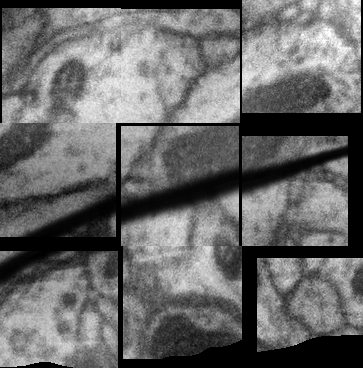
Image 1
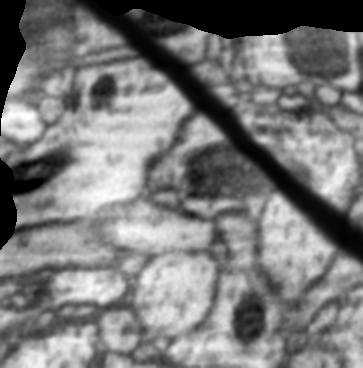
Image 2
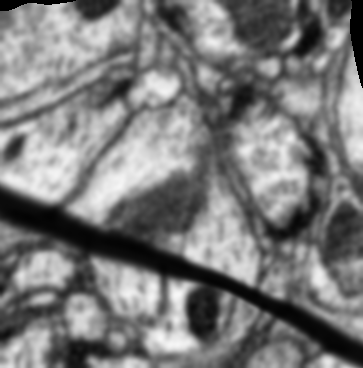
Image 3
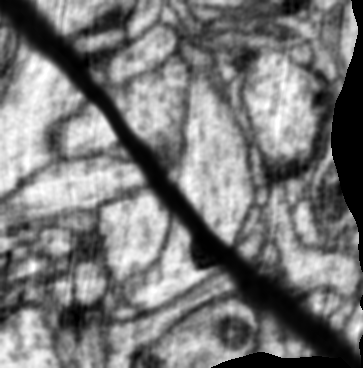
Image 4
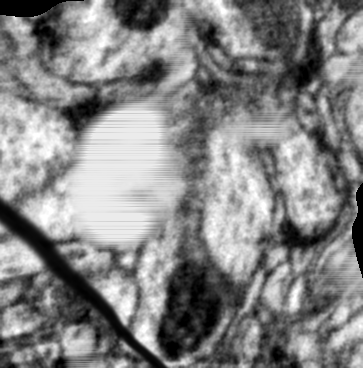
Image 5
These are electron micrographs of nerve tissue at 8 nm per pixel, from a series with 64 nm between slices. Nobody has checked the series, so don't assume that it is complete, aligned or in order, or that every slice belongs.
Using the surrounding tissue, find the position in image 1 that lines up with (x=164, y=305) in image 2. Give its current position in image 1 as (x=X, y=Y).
(x=139, y=240)

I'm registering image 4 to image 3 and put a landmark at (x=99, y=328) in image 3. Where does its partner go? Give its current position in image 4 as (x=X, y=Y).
(x=97, y=296)

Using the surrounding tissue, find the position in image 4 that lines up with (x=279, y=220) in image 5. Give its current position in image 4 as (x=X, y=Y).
(x=257, y=159)

